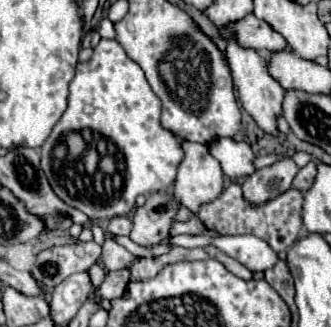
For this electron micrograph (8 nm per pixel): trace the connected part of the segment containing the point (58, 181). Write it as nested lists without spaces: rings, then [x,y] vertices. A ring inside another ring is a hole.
[[[100,39],[90,61],[76,65],[66,111],[42,145],[42,171],[54,193],[66,205],[80,209],[94,221],[112,219],[128,215],[136,207],[138,195],[164,191],[174,181],[176,169],[184,157],[180,145],[182,137],[160,125],[160,101],[150,89],[140,65],[126,55],[116,39]]]

